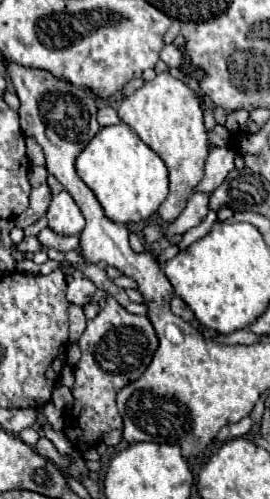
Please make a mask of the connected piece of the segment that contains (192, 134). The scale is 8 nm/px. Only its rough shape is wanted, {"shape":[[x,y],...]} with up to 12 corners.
{"shape":[[169,72],[117,112],[169,168],[159,206],[173,222],[213,146],[193,92]]}

